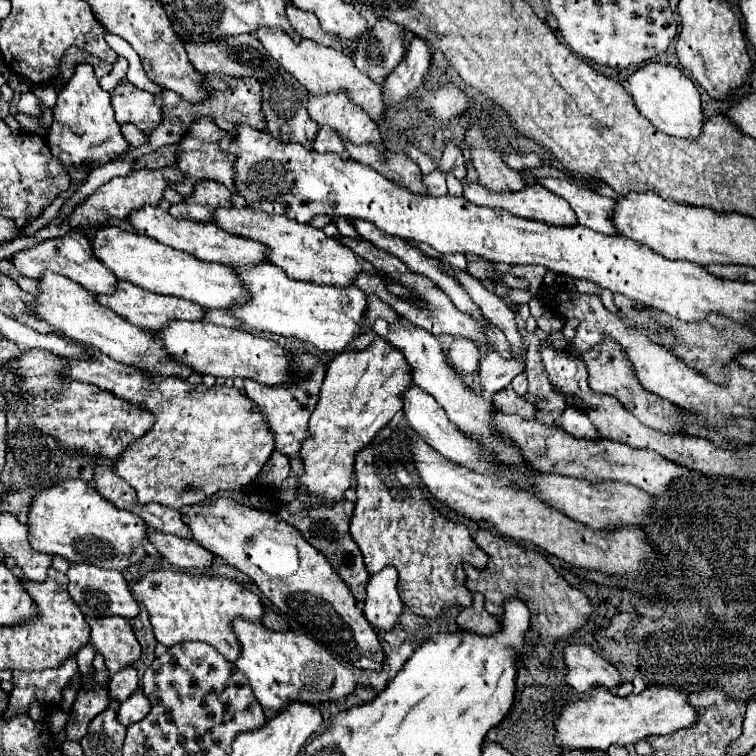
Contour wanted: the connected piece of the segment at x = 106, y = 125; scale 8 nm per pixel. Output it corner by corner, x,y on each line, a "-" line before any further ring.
88,64
76,66
74,76
58,94
58,104
54,108
54,122
46,138
52,156
56,156
62,164
72,164
72,166
84,164
88,168
98,168
128,152
130,144
122,136
120,126
114,122
110,94
100,88
92,66

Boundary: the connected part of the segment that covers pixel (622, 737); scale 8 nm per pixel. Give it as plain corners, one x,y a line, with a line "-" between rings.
594,688
586,698
562,706
556,720
556,740
562,750
608,750
610,744
626,746
650,734
672,734
696,722
696,710
688,704
688,694
676,688
652,688
642,694
620,698
614,690

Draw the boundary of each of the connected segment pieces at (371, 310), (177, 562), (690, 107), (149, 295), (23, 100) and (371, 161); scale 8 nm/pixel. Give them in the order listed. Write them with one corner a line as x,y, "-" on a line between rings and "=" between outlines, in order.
368,296
368,312
366,312
366,320
368,322
374,322
376,318
384,318
388,322
396,322
398,314
388,308
386,304
382,304
382,300
378,300
376,296
=
148,530
148,540
158,548
158,552
174,566
192,570
192,568
208,568
214,564
212,552
202,548
194,540
184,540
172,534
162,534
156,530
=
648,62
642,64
632,76
624,82
626,90
634,98
638,110
642,116
646,116
658,130
686,140
696,140
702,134
704,114
700,104
700,92
694,86
694,82
676,66
660,64
660,62
=
124,280
118,282
116,292
112,296
96,296
96,298
106,308
116,312
124,320
128,320
130,324
144,328
144,330
150,330
150,332
158,332
174,320
204,320
204,316
206,316
206,308
202,308
190,300
182,300
176,296
158,296
156,292
146,292
146,290
142,290
130,282
124,282
=
33,92
21,94
17,104
18,112
35,117
41,118
43,112
40,108
40,100
=
346,142
346,148
352,156
352,160
358,160
362,164
368,164
370,168
378,170
382,176
386,176
390,182
400,184
408,192
414,192
416,196
428,196
428,188
422,184
420,168
406,156
406,154
392,154
392,152
378,152
370,144
354,146

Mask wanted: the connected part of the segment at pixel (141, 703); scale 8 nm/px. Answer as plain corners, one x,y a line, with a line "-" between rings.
138,690
128,700
120,702
120,706
118,706
118,720
124,726
130,726
134,722
140,722
150,712
150,708
152,708
150,700

